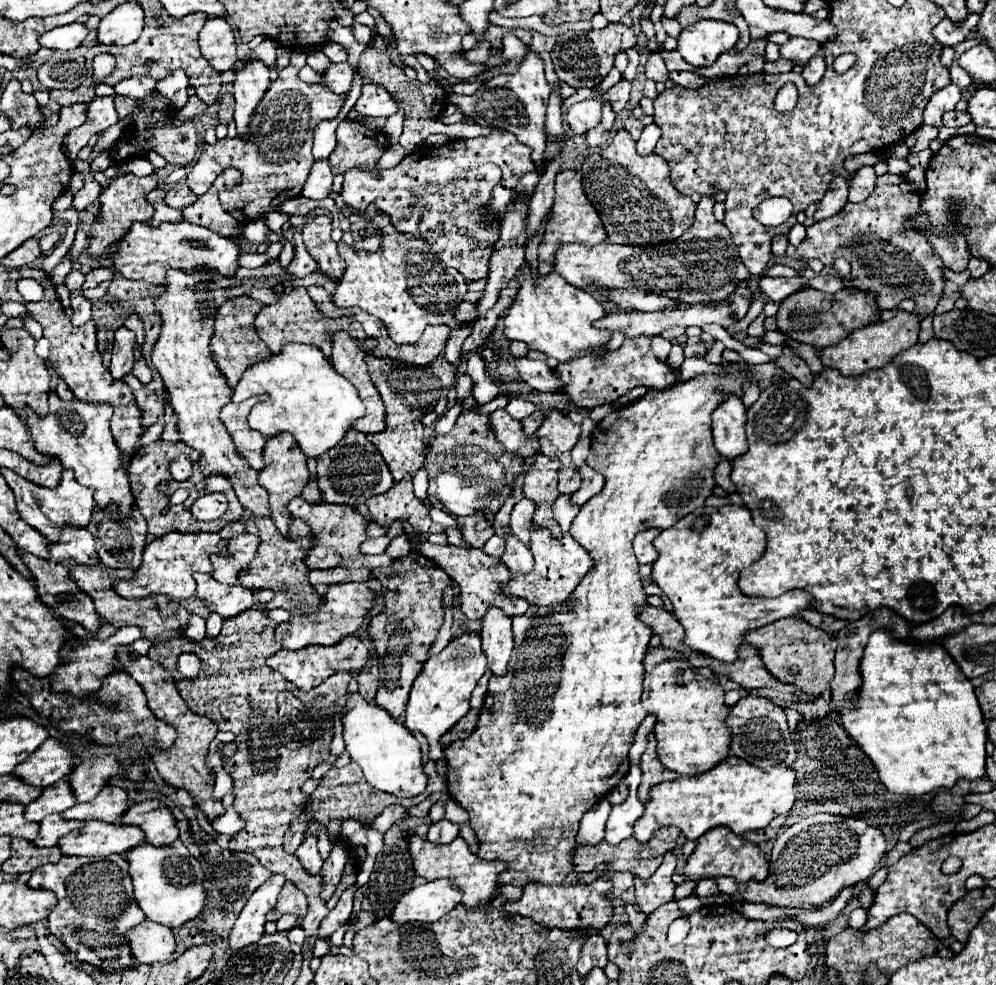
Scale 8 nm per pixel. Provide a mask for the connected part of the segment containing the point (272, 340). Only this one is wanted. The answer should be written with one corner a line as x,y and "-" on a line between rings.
297,287
289,295
285,295
285,299
279,299
277,303
263,307
261,313
257,315
255,327
257,327
259,337
267,343
267,347
273,353
279,353
283,349
283,345
287,345
287,343
309,343
309,345
315,345
317,349
321,349
327,359
331,359
333,333
345,331
353,339
359,339
359,341
365,341
367,339
363,327
353,317
341,317
341,319
329,319
329,317
325,317
315,307
315,303
307,295
307,289
305,287

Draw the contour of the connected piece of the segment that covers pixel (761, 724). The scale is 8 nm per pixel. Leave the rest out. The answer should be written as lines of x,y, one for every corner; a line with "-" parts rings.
747,695
745,699
741,699
735,707
731,707
727,727
733,733
731,753
735,757
749,761
751,765
755,765
759,769
765,769
765,767
771,767
777,763
791,767
793,761
797,759
797,747
789,733
785,711
779,705
775,705
769,697

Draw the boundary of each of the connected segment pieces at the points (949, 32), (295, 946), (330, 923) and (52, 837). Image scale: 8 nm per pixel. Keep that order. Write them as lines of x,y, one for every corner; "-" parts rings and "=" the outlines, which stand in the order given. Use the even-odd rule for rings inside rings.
971,13
969,19
965,19
965,23
959,23
957,27
953,25
953,21
949,17
945,17
935,29
933,29
933,37
943,45
957,45
961,41
965,41
965,37
969,35
969,31
977,25
979,21
979,15
977,13
=
295,927
287,933
287,937
291,941
291,951
301,953
301,947
303,947
303,941
305,941
305,931
301,927
=
355,885
349,887
349,891
345,891
337,903
337,907
325,917
325,923
321,923
319,927
319,939
329,939
341,925
345,925
351,917
353,911
353,893
355,893
=
49,815
39,823
39,835
33,839
35,847
53,847
61,835
67,835
75,829
81,829
83,823
65,821
59,815

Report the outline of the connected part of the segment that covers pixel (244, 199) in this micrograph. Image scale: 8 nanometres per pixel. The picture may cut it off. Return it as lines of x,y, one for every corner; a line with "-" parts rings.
291,65
281,69
277,81
271,83
265,99
261,99
257,115
253,115
251,137
221,139
217,145
203,145
199,161
185,177
187,187
195,195
203,195
213,185
217,175
229,167
235,167
241,171
241,187
227,189
229,199
219,199
221,205
229,211
237,211
231,215
239,215
237,219
243,221
255,221
269,211
277,211
281,203
301,193
313,167
313,129
325,119
335,119
343,107
343,99
343,95
335,95
325,85
303,83
297,77
297,69

